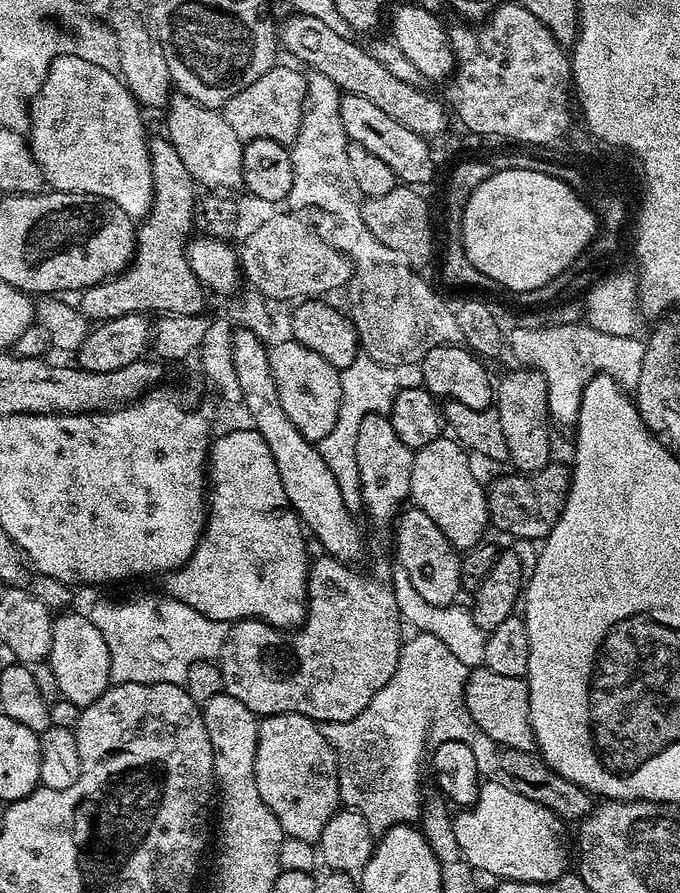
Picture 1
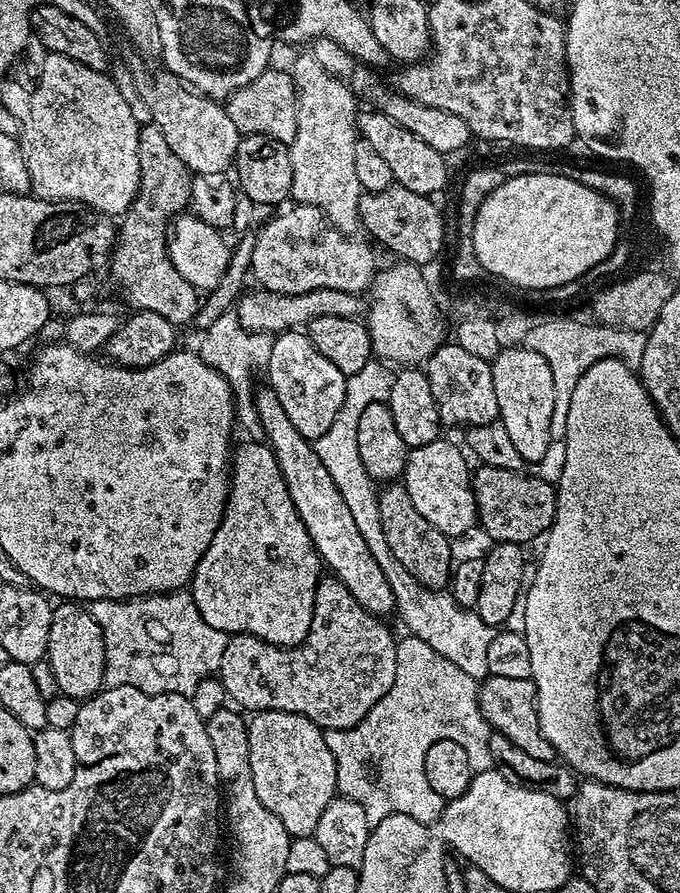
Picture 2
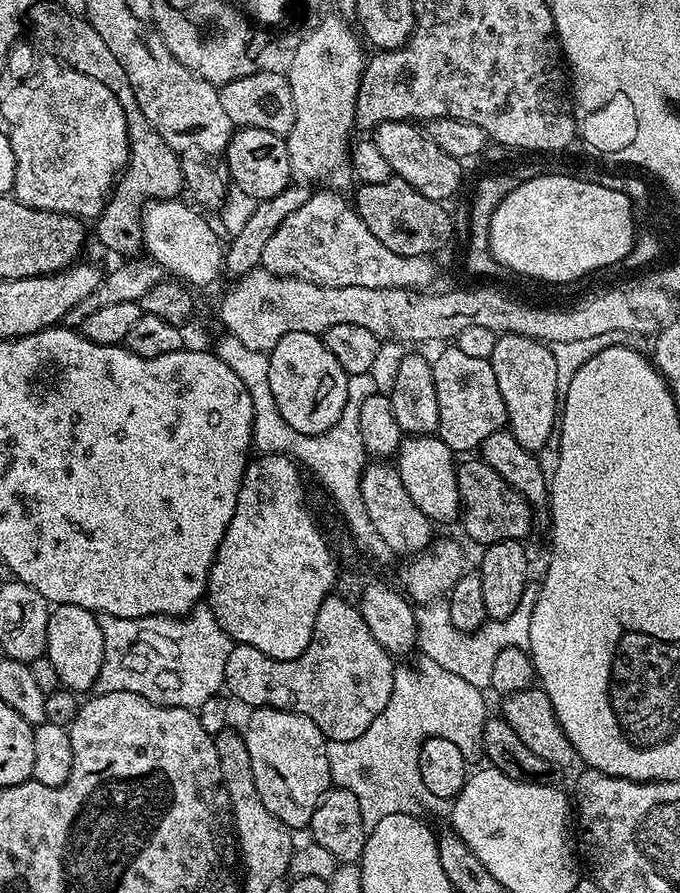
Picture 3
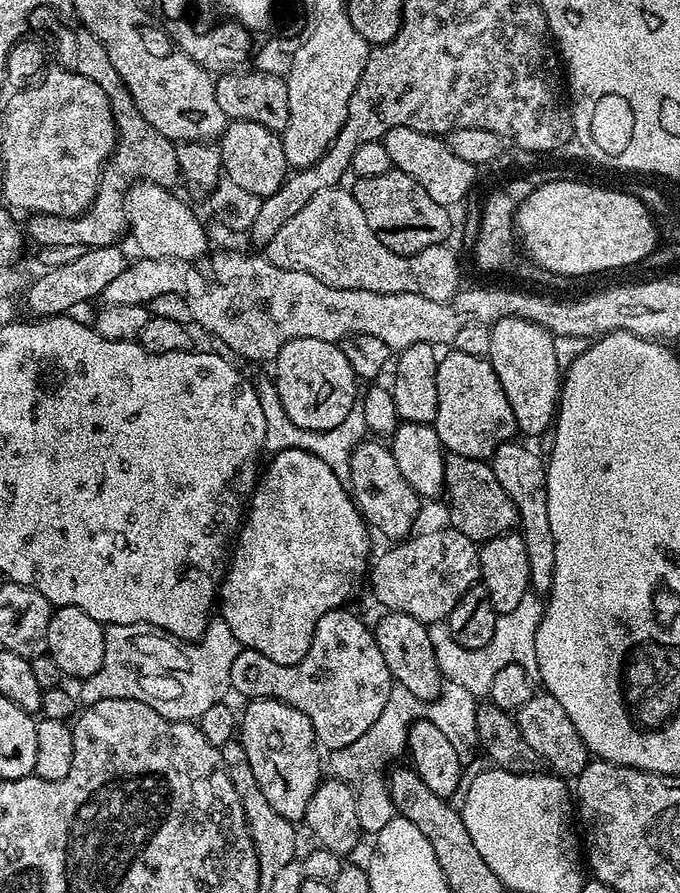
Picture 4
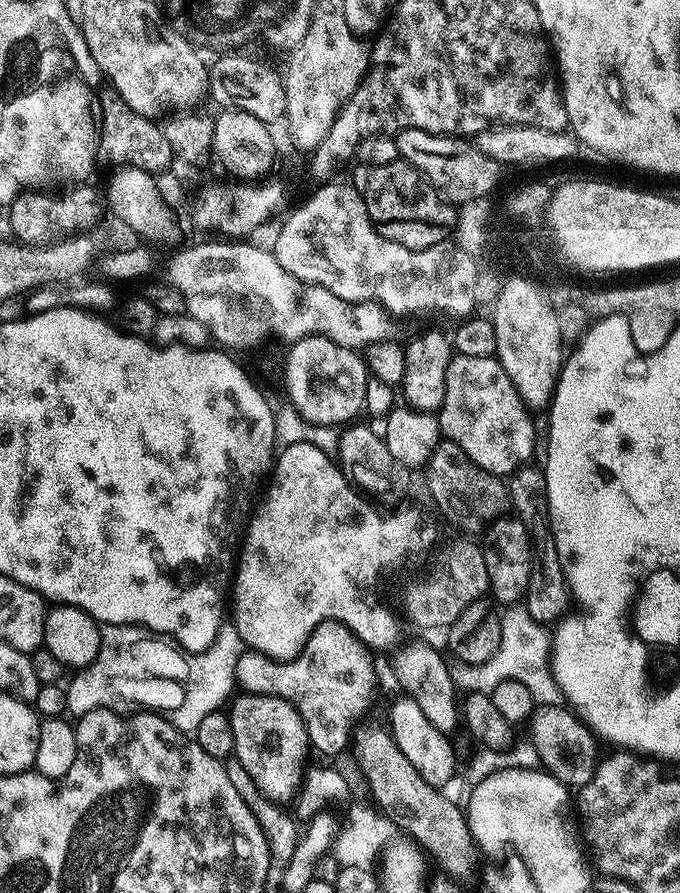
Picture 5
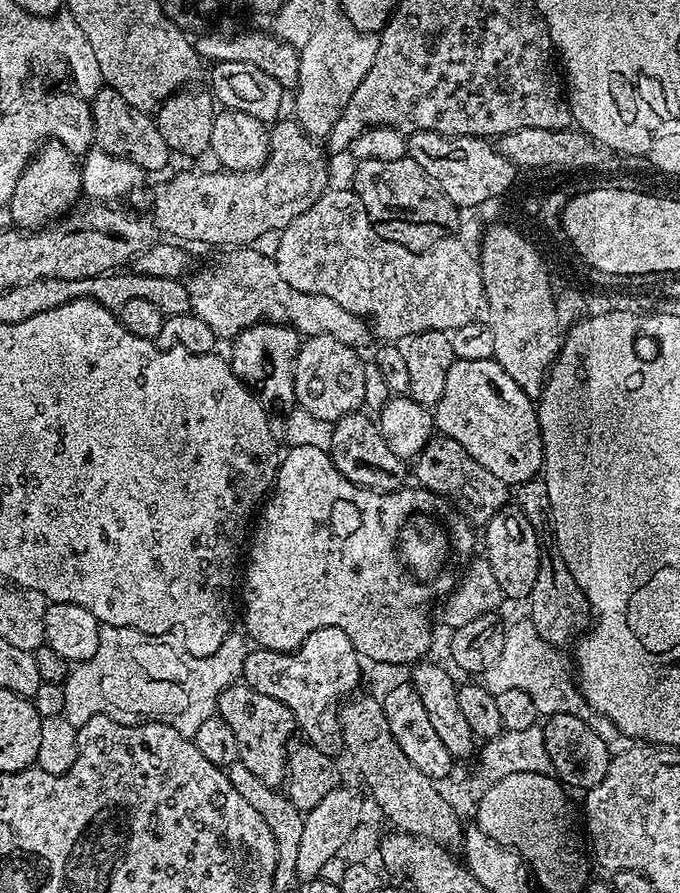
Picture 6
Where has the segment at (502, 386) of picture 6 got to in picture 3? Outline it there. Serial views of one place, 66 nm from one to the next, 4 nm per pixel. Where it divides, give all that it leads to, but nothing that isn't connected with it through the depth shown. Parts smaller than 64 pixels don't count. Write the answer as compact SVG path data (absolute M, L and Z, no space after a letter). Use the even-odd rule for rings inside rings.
M444 346L432 360L434 390L438 390L438 435L453 454L472 454L490 434L501 431L508 423L506 402L498 390L491 360L469 358L455 346Z

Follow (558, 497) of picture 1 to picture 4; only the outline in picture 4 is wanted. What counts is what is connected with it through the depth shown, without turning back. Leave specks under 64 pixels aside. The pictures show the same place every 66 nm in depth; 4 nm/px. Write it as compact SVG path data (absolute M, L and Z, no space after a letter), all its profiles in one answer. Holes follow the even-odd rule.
M448 452L444 457L444 492L448 496L447 523L475 542L489 540L517 527L514 502L510 494L502 490L498 478L494 478L488 460L475 460Z

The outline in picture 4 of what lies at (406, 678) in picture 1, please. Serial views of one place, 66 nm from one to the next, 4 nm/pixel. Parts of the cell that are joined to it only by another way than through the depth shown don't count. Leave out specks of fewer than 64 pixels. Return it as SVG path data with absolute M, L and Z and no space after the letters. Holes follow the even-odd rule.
M395 683L390 692L390 698L382 709L382 714L378 714L378 719L374 721L374 726L370 726L370 730L366 730L366 734L362 734L362 738L358 738L358 742L350 742L350 746L333 748L327 753L326 764L327 767L328 764L332 767L331 775L344 784L348 784L352 793L356 795L358 822L365 833L375 834L380 832L382 826L386 826L386 822L390 822L393 816L397 815L397 810L392 805L392 795L388 792L388 777L390 775L390 766L395 765L399 761L396 759L400 755L405 755L410 726L423 716L430 722L434 722L446 734L446 738L453 743L454 750L458 752L459 761L466 767L478 758L480 752L477 722L478 708L478 698L462 688L462 686L447 683L441 687L441 692L435 700L425 704L425 701L418 699L410 690L407 690L401 684Z

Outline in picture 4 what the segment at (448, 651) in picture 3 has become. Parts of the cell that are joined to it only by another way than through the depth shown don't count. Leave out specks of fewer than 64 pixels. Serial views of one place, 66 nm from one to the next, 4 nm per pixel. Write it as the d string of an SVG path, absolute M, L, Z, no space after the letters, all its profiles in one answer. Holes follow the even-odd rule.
M529 590L515 609L497 615L491 642L477 650L470 650L455 642L445 621L429 625L428 633L441 677L447 683L462 686L477 698L482 698L488 695L495 675L506 665L519 664L529 674L537 673L537 630L544 616L544 605L541 595Z

